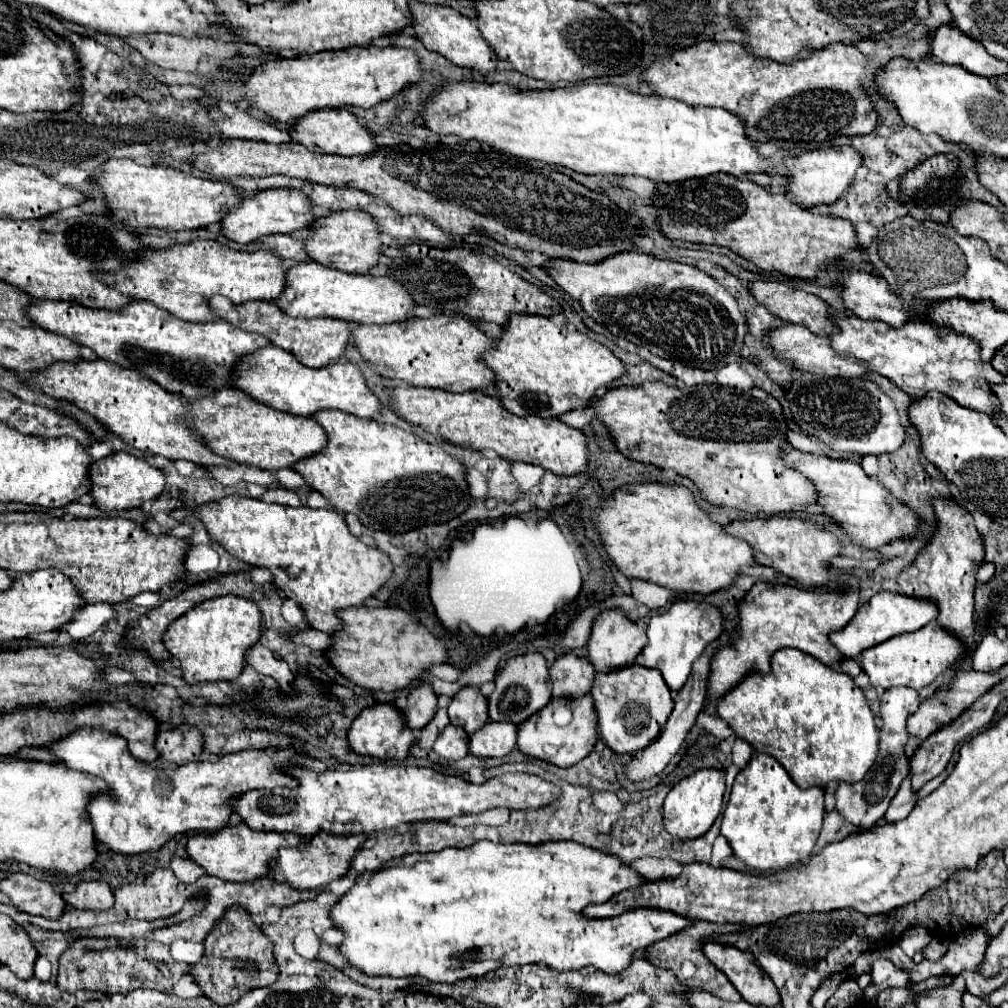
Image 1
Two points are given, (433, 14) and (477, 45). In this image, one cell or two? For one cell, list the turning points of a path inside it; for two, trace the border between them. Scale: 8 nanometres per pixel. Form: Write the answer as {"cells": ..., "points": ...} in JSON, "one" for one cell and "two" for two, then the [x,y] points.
{"cells":"one","points":[[450,33]]}

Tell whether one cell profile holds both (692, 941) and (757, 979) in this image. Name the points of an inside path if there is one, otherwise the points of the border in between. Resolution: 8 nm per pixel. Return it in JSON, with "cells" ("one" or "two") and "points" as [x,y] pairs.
{"cells":"two","points":[[704,941],[701,950],[704,952],[705,958],[717,970],[720,970],[721,974],[724,974],[725,978],[728,978],[728,981],[738,991]]}

